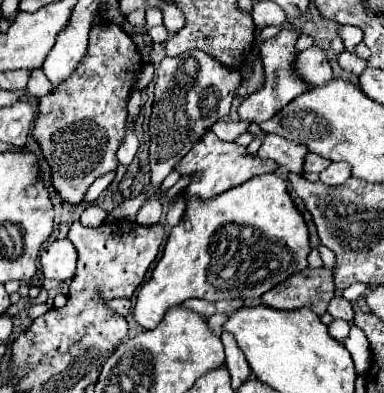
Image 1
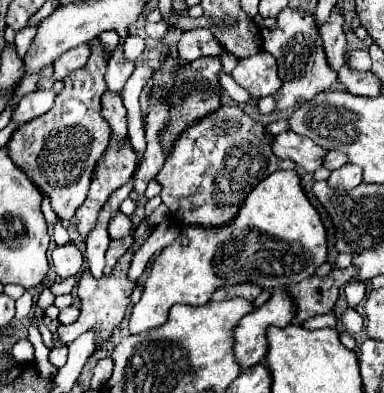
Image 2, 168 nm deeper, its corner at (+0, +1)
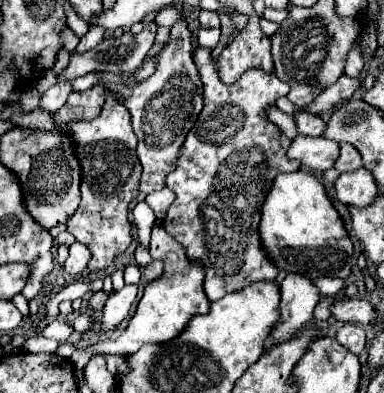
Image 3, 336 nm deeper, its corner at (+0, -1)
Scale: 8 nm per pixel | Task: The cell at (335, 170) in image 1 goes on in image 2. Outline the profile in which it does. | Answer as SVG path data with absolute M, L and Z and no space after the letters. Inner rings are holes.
M345 164L331 172L331 176L327 178L327 184L331 188L341 188L341 190L355 188L357 184L361 184L361 168L355 164Z

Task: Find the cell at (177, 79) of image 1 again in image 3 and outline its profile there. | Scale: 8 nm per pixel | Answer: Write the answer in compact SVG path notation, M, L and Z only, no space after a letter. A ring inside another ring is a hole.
M163 188L159 192L153 192L151 196L145 198L145 202L151 206L151 210L155 212L155 218L161 222L169 210L169 206L173 204L173 192L169 188Z

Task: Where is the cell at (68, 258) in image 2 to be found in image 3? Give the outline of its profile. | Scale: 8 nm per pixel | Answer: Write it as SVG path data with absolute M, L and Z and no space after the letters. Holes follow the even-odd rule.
M75 242L75 244L69 246L69 258L67 258L67 262L65 262L63 268L65 268L67 274L77 276L77 274L81 274L87 268L89 260L91 260L89 248L87 246L81 246L79 242Z

